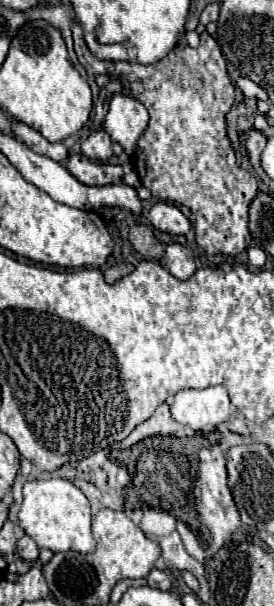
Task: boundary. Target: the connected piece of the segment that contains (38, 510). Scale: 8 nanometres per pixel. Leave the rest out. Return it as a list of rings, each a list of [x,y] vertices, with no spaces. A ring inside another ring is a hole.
[[[63,478],[31,480],[23,486],[23,504],[19,510],[19,526],[27,536],[35,540],[39,548],[53,552],[81,552],[89,554],[95,550],[95,540],[91,536],[91,508],[85,494]]]

